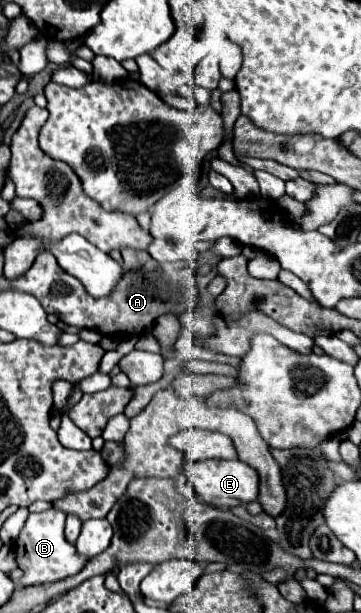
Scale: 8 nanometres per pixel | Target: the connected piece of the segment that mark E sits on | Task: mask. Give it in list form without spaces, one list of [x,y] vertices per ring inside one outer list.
[[[235,459],[235,461],[195,461],[187,463],[185,475],[189,479],[191,489],[197,493],[197,497],[203,503],[209,503],[213,507],[237,507],[247,505],[259,497],[259,473],[249,467],[247,463]]]

